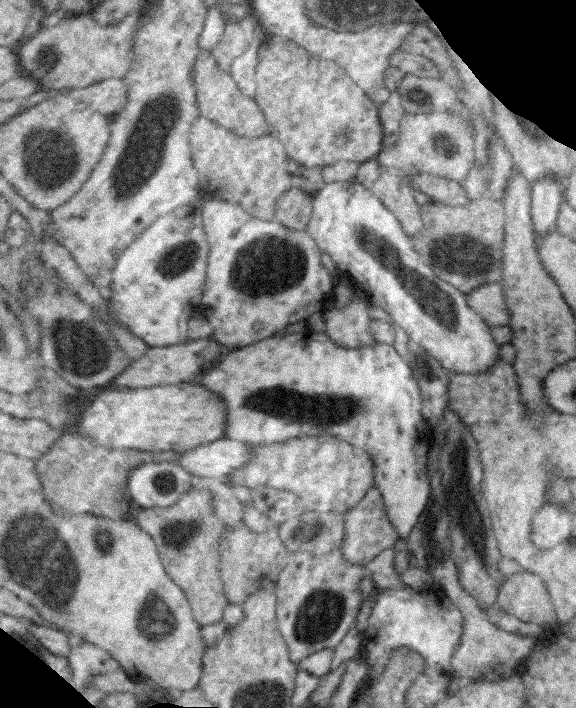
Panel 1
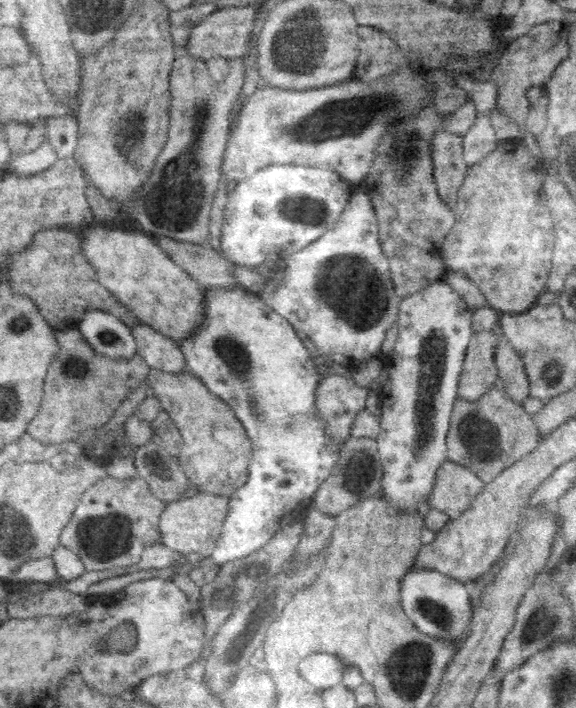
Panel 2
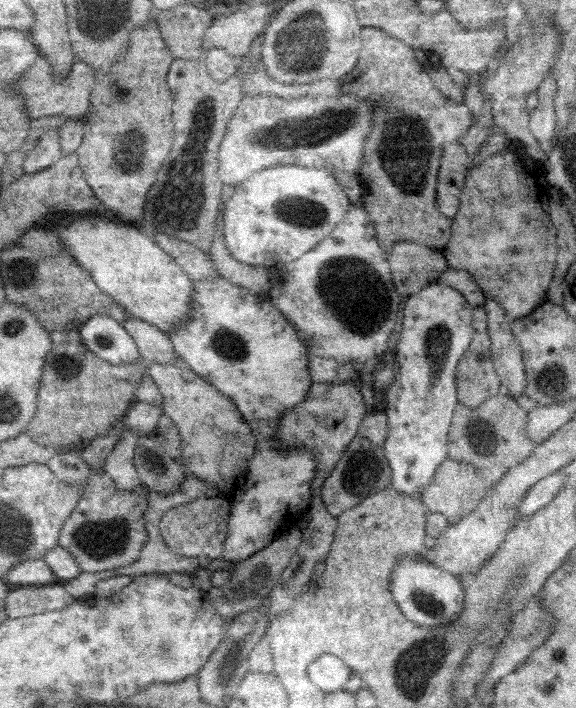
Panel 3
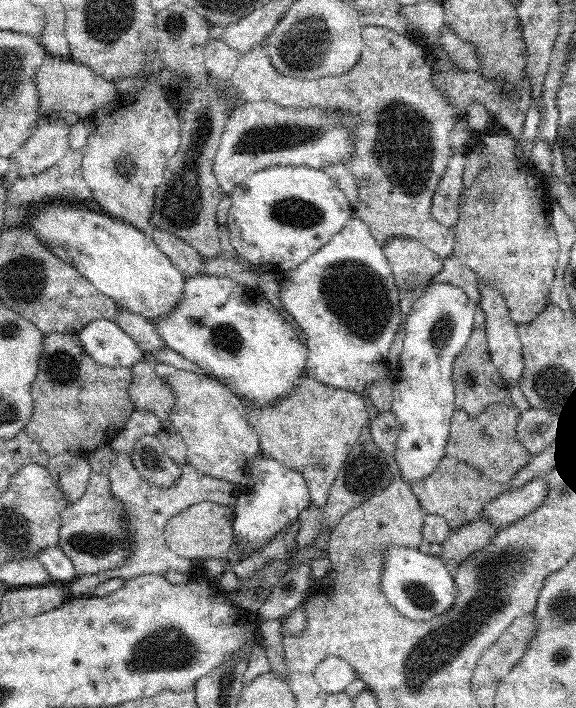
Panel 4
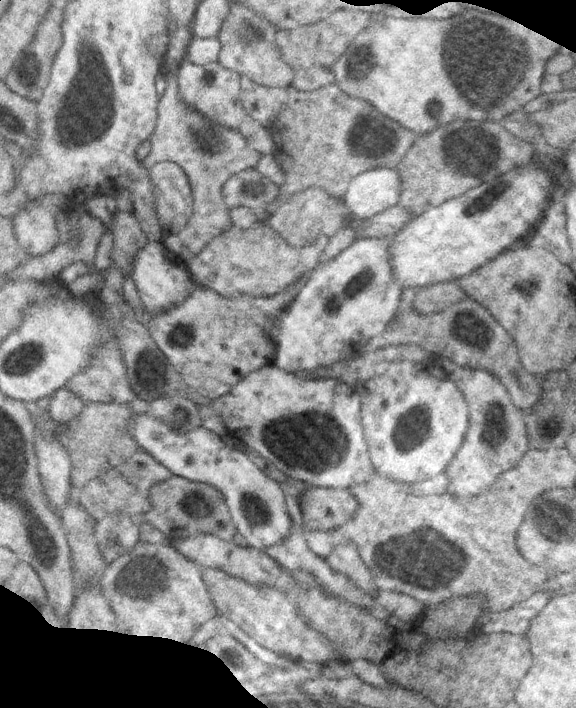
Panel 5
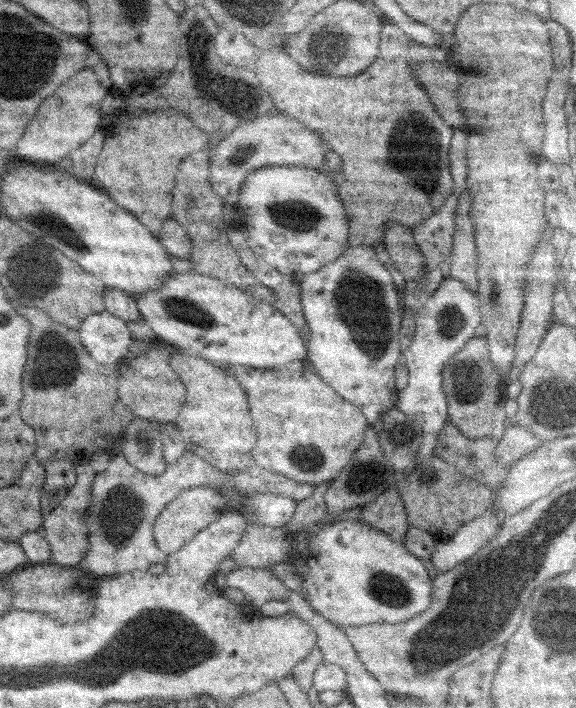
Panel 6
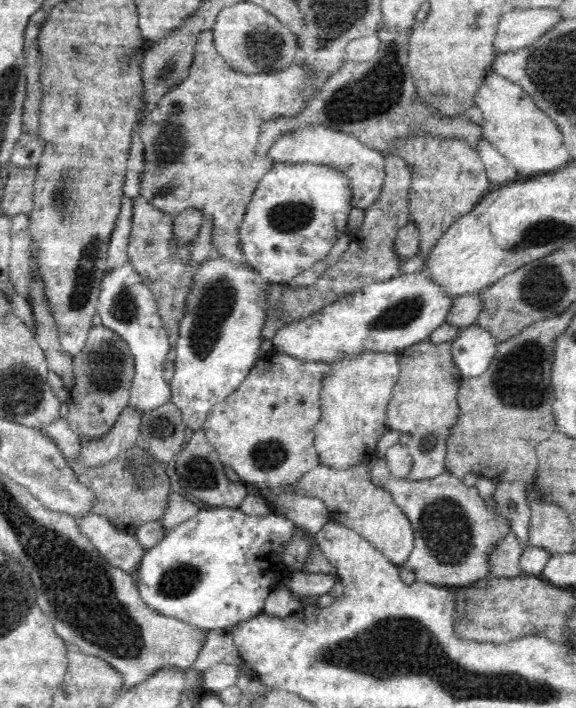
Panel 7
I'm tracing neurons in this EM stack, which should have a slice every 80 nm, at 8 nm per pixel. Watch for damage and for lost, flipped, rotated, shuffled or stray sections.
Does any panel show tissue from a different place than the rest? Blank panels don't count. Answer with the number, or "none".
none

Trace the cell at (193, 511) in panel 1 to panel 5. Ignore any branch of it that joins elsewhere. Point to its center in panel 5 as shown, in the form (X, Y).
(323, 138)

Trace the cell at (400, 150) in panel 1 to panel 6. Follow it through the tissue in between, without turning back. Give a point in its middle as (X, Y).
(575, 378)

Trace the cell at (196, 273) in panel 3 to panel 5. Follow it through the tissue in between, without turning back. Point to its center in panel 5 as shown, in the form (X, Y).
(439, 297)

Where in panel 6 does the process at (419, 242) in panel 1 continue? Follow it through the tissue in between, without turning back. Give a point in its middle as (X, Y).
(477, 458)

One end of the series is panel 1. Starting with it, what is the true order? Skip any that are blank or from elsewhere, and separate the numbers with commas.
1, 2, 3, 4, 5, 6, 7

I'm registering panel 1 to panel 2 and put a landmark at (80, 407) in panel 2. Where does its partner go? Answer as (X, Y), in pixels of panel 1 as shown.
(208, 566)

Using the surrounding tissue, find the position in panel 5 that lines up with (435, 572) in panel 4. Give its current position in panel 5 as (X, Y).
(28, 389)

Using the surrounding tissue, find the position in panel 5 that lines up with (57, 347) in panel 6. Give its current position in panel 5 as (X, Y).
(382, 142)

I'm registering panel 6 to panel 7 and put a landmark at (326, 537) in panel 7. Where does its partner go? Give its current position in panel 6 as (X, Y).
(239, 535)

